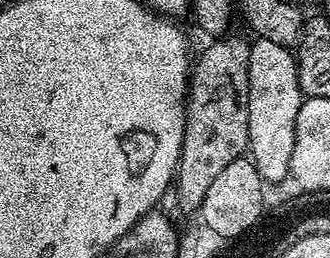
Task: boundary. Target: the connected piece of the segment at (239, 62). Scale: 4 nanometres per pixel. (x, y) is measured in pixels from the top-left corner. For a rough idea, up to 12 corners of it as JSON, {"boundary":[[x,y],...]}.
{"boundary":[[251,42],[195,60],[178,201],[197,212],[249,148]]}

